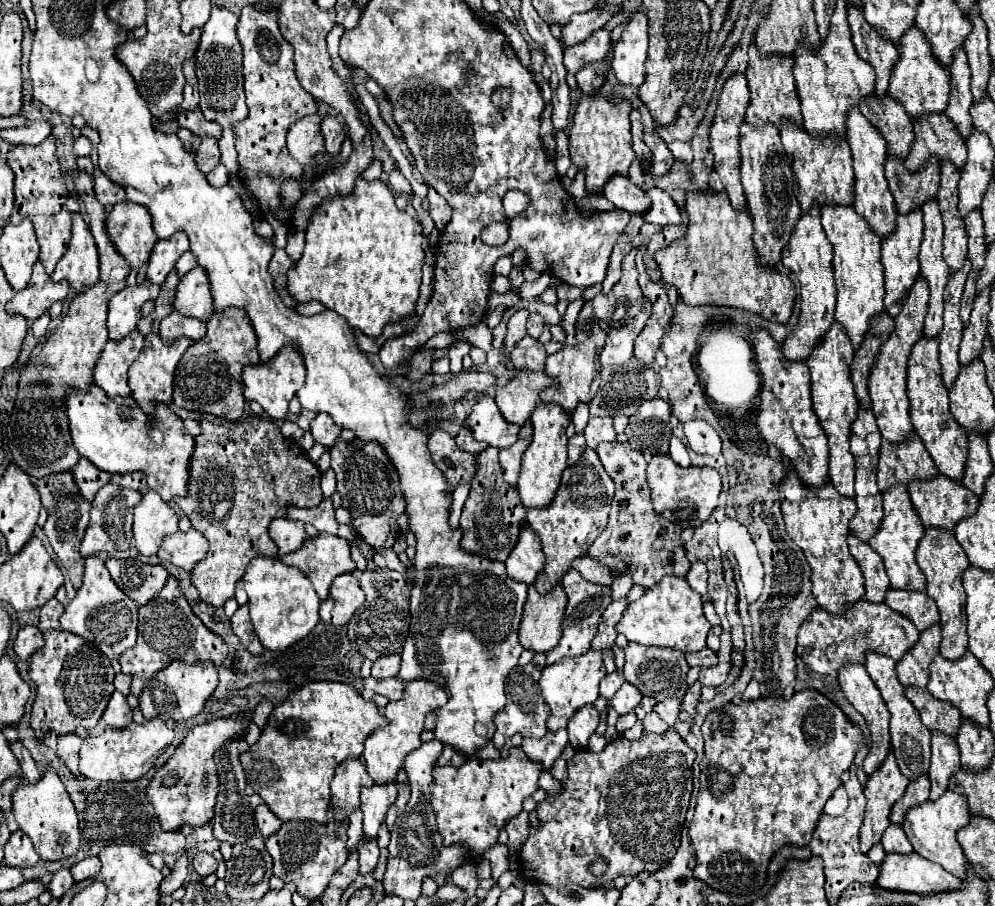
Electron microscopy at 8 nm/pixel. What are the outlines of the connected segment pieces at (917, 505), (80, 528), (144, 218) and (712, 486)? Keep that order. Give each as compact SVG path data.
M938 475L934 481L914 481L914 485L908 485L908 491L910 491L912 505L926 529L936 527L944 531L954 531L958 521L972 517L978 509L978 497L974 497L974 493L970 493L962 483L950 481L944 475Z
M58 473L54 477L46 477L42 481L34 481L36 489L40 493L42 505L48 509L48 521L44 523L44 533L60 561L60 565L66 569L74 589L82 585L82 575L84 575L84 559L80 555L80 543L84 537L84 531L88 527L88 513L90 513L90 503L82 499L78 489L74 487L72 473Z
M128 201L114 205L114 209L108 213L106 233L116 251L126 257L130 269L134 271L146 263L150 249L158 241L150 225L150 213L146 213L142 205L130 205Z
M656 455L648 463L648 485L652 489L652 503L654 511L672 521L674 525L686 527L698 527L704 523L712 511L718 505L718 493L720 493L720 475L714 469L708 467L680 467L676 465L668 455Z

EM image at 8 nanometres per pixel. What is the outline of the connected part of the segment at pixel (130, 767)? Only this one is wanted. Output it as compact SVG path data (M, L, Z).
M144 721L142 725L138 723L130 723L126 729L106 729L102 735L96 735L96 737L88 737L84 743L82 743L82 749L80 749L80 773L88 779L94 779L94 781L138 781L142 779L152 767L154 767L154 761L158 759L158 755L164 753L166 747L172 745L172 739L174 739L174 731L168 729L168 725L164 721Z

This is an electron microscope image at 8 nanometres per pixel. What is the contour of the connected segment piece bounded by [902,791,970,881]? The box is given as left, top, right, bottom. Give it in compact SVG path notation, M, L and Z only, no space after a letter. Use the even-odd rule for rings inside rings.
M946 791L938 801L926 801L918 809L910 809L906 813L906 823L902 825L906 837L914 845L914 851L924 859L942 865L948 873L958 877L960 881L966 879L966 859L956 841L956 833L970 823L970 813L966 809L966 801L958 797L954 791Z

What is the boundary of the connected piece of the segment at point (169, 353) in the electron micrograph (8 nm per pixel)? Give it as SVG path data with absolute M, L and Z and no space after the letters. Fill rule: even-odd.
M156 333L146 335L144 339L144 349L140 353L140 357L132 363L130 367L130 389L132 389L132 397L134 401L140 405L140 409L154 417L156 405L158 403L172 403L172 381L174 381L174 369L180 361L180 357L186 353L186 349L192 345L192 341L176 341L174 345L162 345L162 339Z

